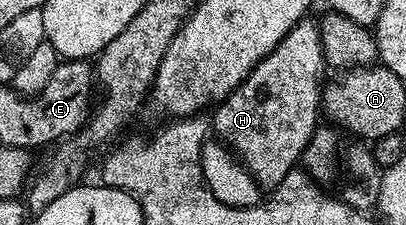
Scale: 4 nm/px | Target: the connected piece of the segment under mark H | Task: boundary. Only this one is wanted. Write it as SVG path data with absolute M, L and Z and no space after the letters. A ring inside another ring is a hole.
M303 20L213 111L212 130L236 155L263 191L273 192L301 163L302 153L320 126L322 73L328 70L317 21Z

